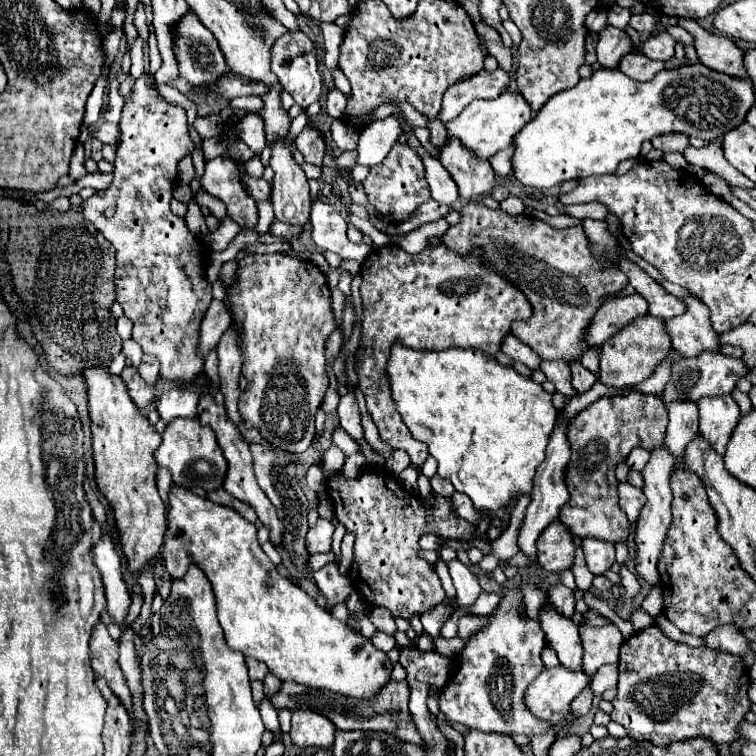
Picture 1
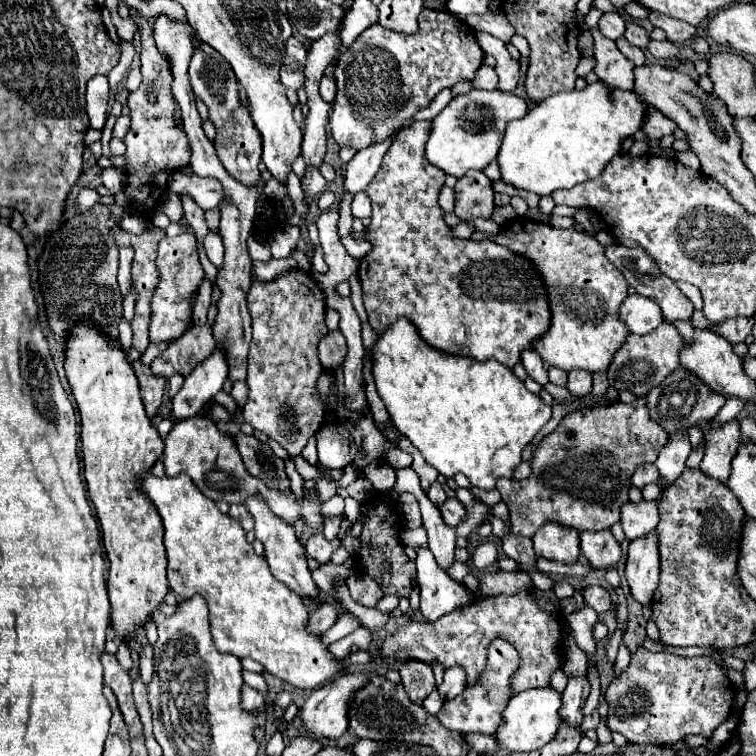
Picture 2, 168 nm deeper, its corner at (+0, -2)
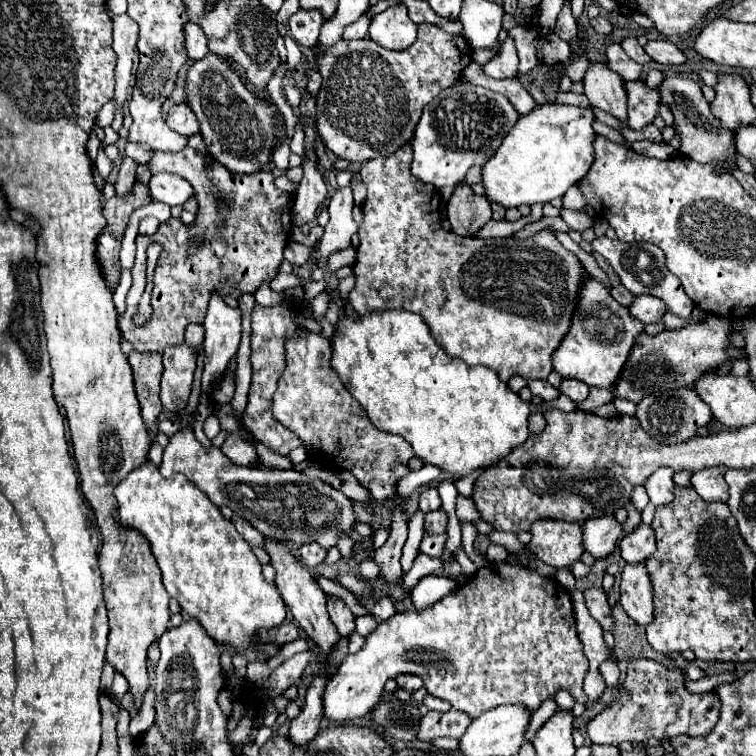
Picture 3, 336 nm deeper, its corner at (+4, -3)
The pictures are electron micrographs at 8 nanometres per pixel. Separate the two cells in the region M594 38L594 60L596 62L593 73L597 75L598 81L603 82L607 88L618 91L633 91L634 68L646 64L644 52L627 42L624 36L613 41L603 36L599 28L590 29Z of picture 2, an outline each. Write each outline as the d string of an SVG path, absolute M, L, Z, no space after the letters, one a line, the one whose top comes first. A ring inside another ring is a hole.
M598 27L590 29L590 31L594 38L594 60L596 62L592 71L597 75L598 81L603 82L607 88L618 91L633 91L635 64L625 58L615 45L615 41L603 36Z
M621 36L618 40L616 40L615 45L619 48L623 56L633 62L636 67L646 64L646 58L643 54L644 52L636 46L629 44L624 36Z

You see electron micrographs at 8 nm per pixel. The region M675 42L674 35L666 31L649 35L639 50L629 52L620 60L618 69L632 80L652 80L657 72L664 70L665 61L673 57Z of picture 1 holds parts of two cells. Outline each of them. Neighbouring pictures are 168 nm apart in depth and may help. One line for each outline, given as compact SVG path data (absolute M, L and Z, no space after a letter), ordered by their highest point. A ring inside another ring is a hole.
M663 31L659 32L659 34L649 35L649 38L643 42L643 46L641 46L639 51L651 60L663 61L665 63L674 55L675 42L674 35Z
M634 50L620 60L618 69L624 76L644 82L652 80L657 72L664 70L664 63L663 61L651 60L644 56L641 51Z

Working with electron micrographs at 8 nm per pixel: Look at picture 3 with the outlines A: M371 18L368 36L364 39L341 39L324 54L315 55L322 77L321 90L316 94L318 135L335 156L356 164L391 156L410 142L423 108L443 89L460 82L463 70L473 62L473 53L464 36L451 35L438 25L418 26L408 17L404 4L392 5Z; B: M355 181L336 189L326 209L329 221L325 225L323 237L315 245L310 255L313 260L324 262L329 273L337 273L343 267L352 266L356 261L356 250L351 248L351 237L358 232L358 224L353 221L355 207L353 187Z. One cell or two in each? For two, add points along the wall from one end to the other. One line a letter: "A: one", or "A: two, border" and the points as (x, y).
A: two, border (418, 26), (415, 40), (405, 48), (384, 48), (367, 36)
B: two, border (350, 247), (335, 251), (323, 261)

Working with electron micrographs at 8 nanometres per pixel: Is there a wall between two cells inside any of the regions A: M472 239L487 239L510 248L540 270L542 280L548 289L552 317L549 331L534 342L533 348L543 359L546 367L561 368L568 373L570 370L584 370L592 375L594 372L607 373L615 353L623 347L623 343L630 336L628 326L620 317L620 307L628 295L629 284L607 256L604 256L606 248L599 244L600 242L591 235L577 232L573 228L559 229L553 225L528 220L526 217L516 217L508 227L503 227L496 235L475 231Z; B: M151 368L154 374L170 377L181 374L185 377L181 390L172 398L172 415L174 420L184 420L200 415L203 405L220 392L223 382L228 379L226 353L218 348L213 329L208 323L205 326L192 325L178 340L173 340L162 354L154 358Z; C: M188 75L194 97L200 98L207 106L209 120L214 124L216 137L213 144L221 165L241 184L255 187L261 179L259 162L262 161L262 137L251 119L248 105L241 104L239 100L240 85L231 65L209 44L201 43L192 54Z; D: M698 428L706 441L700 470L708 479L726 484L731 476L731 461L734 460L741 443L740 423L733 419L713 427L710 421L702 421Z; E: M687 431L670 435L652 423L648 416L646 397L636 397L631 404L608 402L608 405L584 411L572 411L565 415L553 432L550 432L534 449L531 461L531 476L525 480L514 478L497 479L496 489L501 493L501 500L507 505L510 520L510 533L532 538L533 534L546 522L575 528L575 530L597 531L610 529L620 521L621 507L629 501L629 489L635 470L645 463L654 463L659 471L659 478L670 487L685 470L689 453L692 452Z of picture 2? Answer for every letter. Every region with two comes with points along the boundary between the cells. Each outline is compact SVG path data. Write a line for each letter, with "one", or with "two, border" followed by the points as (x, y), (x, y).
A: one
B: two, border (216, 346), (201, 361), (186, 377)
C: one
D: one
E: two, border (670, 435), (668, 442), (659, 451), (654, 462)

